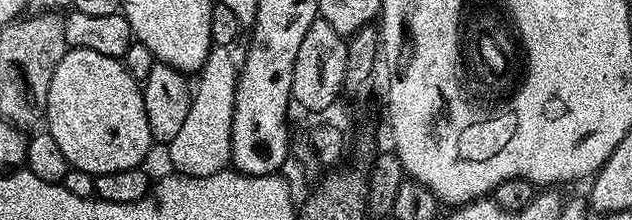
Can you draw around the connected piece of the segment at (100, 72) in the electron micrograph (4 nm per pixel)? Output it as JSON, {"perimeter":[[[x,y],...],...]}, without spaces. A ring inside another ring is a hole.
{"perimeter":[[[70,48],[54,68],[46,132],[54,136],[71,169],[93,176],[143,167],[148,149],[154,146],[141,83],[130,76],[121,59],[90,52],[90,48]]]}

